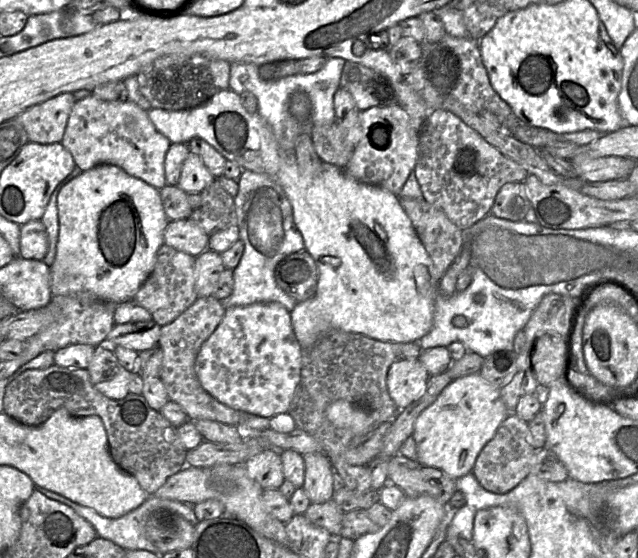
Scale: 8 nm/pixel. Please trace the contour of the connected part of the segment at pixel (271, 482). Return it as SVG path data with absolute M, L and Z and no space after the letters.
M267 449L244 463L248 476L263 490L279 489L285 481L280 451Z

